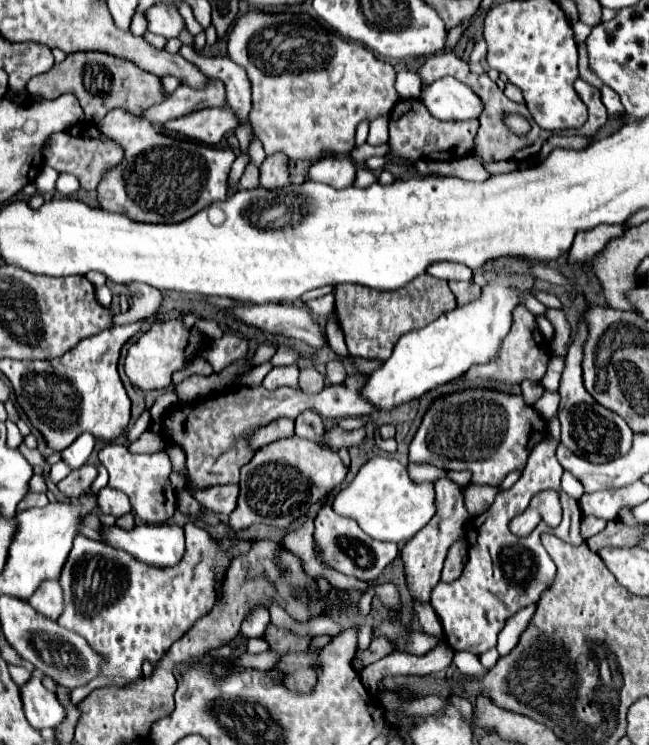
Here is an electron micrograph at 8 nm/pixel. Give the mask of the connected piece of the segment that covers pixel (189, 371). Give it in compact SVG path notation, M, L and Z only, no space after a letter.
M196 357L196 359L192 359L192 363L188 367L182 367L180 371L174 373L174 383L180 383L182 379L186 379L190 375L212 375L212 367L202 357Z

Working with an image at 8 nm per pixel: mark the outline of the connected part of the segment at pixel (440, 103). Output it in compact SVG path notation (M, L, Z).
M442 77L428 85L422 91L420 99L428 107L428 111L442 121L478 119L484 111L482 99L472 93L470 87L452 77Z

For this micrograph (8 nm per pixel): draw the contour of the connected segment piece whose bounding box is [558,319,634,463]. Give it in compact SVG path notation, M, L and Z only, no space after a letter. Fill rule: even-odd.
M578 319L578 329L576 337L570 343L568 355L566 355L566 367L560 379L558 393L562 397L560 409L558 409L558 419L560 419L560 441L566 445L572 453L592 461L592 463L608 463L624 453L630 451L632 447L632 429L628 423L616 415L614 411L602 407L596 403L596 399L584 389L582 383L582 357L584 357L584 343L588 339L588 325L584 319Z

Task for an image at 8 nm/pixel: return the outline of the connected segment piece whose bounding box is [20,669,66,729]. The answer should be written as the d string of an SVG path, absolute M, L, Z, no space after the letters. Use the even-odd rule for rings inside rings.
M36 669L32 673L32 679L20 689L24 713L34 729L56 729L64 721L66 711L58 697L42 685L42 677L44 673Z

